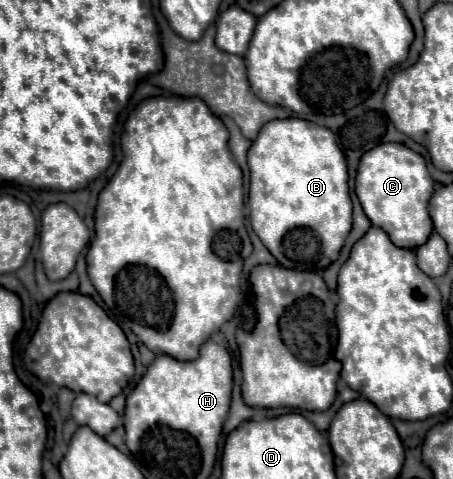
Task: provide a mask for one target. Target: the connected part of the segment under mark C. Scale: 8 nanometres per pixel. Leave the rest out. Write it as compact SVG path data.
M378 144L360 158L354 190L370 222L382 228L398 248L414 250L428 240L432 232L428 200L434 192L434 180L420 154L402 144Z

